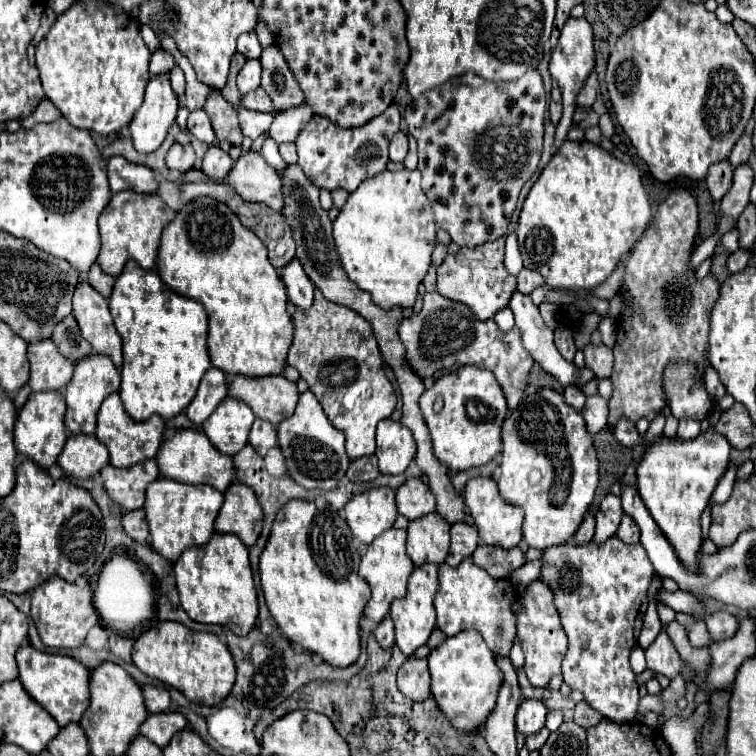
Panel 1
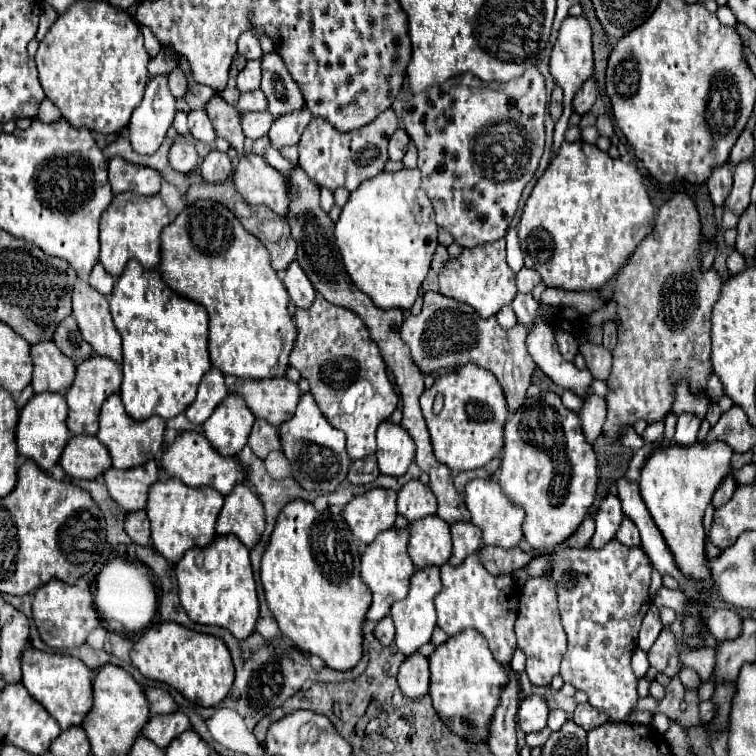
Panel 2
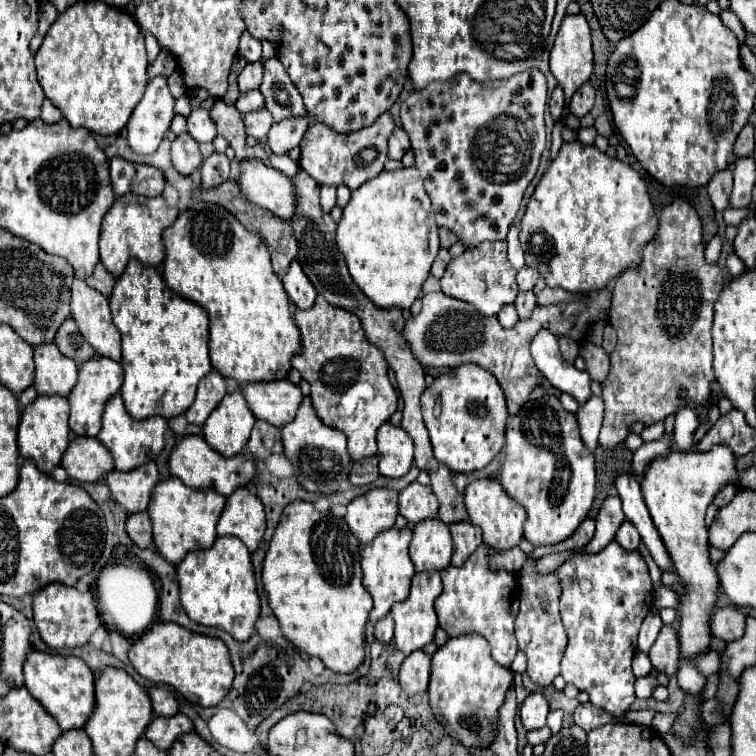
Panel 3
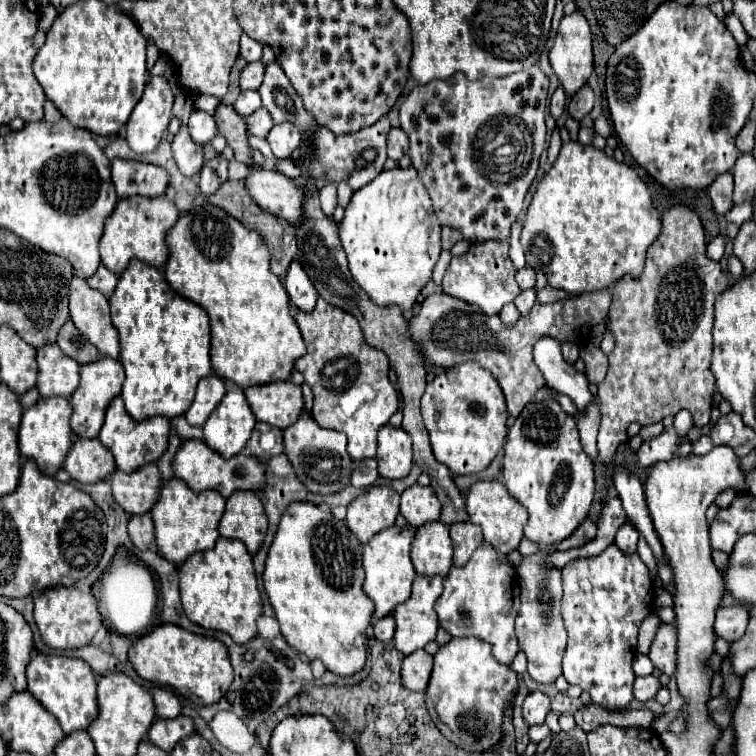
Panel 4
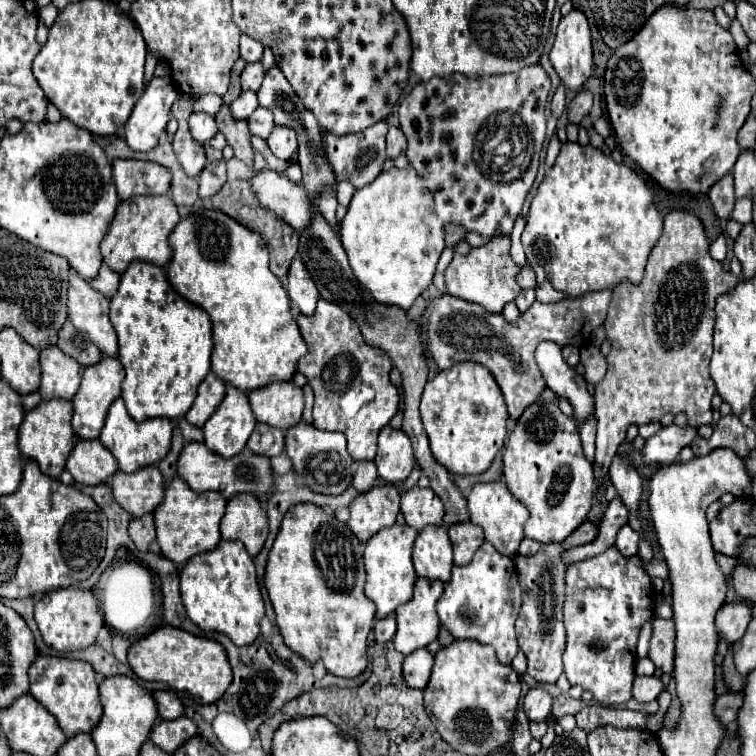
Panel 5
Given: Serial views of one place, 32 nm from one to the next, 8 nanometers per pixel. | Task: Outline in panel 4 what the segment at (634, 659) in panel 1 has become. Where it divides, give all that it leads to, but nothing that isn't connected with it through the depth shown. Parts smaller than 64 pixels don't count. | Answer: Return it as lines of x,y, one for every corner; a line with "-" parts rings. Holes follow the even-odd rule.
638,654
636,660
634,660
634,674
636,676
646,676
646,674
652,674
652,672
654,672
654,664
650,662
650,658

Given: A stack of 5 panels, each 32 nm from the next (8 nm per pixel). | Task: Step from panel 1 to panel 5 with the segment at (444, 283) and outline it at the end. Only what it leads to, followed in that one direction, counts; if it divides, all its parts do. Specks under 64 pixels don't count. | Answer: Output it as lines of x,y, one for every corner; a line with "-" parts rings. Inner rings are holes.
502,236
502,238
490,240
480,248
472,248
466,256
456,252
452,262
446,268
444,278
446,278
446,288
450,296
462,298
466,302
482,304
488,312
496,314
496,312
502,312
504,304
512,302
518,296
520,292
520,286
516,284
518,272
520,272
520,266
510,258
510,238

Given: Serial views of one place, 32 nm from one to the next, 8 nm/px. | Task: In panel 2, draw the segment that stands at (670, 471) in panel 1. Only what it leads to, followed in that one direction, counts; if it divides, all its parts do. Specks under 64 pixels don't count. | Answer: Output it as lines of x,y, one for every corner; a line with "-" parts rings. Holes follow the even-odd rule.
696,442
688,448
682,446
666,446
662,450
652,452
640,472
640,494
648,506
650,516
654,518
658,530
664,536
664,542
672,550
676,566
684,576
696,580
700,584
698,596
690,596
688,608
684,610
684,644
690,650
702,648
702,628
704,628
704,608
712,598
712,574
706,560
706,532
702,526
704,510
712,502
716,488
724,482
726,476
732,474
732,450
726,444
702,444

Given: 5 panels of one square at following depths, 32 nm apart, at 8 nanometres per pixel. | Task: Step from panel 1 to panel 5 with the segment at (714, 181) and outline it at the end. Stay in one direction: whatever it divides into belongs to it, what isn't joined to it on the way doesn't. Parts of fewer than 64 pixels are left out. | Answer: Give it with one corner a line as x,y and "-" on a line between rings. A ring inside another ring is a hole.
730,174
722,176
722,178
712,186
712,190
708,192
708,196
710,196
710,202
712,202
712,206
714,206
716,216
722,218
722,220
730,220
732,210
734,210
734,202
736,202
732,176
730,176

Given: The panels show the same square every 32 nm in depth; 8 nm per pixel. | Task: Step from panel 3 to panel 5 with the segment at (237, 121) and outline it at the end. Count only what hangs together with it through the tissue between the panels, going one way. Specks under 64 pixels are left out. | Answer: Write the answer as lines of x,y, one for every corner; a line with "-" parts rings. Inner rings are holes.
222,106
220,112
216,114
216,122
218,122
218,130
226,136
228,144
234,148
234,156
238,160
242,160
244,164
252,166
254,164
254,150
250,144
250,128
248,122
240,122
240,120
232,120
232,116
228,116
228,106

